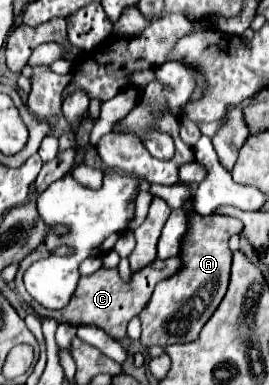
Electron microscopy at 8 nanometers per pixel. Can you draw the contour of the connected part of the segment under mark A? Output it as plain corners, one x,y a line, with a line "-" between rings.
192,214
190,230
184,234
180,258
182,258
182,270
174,276
162,280
148,306
140,312
142,322
142,346
170,346
170,344
186,344
198,338
202,326
206,320
214,314
218,304
222,302
228,278
230,278
230,264
232,264
232,252
228,248
228,240
232,234
240,234
244,224
238,218
230,216
200,216

